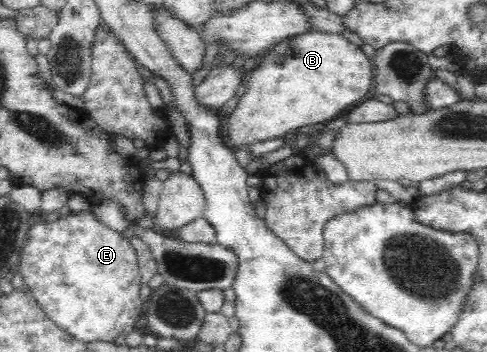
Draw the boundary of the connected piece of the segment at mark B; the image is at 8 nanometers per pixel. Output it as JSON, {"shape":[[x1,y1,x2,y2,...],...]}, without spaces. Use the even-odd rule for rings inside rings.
{"shape":[[310,30,307,33,300,34,291,39,287,39,284,42,275,44,262,58,260,58,260,60,258,60,256,68,252,71,250,78,248,78,248,82,245,84,245,92,243,92,242,96,238,98,236,107,227,117,223,118,221,128,222,137,224,137,224,141,226,141,226,144,230,148,236,150,238,148,249,148,250,145,255,145,260,141,284,138,288,132,308,130,312,125,324,124,337,116,340,116,340,114,344,114,344,112,348,110,348,106,351,104,355,105,357,100,369,97,372,91,372,82,373,65,371,64,371,59,366,57,359,46,354,45,340,34,330,34]]}

